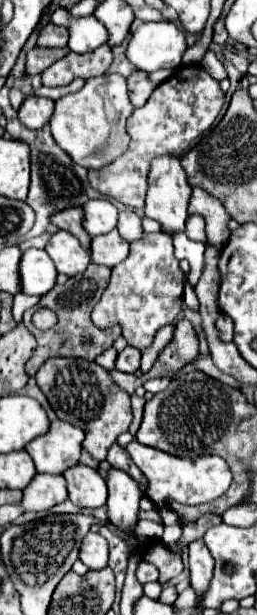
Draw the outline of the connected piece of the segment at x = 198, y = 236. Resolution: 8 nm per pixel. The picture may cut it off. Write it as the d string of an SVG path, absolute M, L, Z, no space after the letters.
M191 216L191 218L187 220L185 234L187 234L191 240L203 242L206 246L209 245L205 230L205 220L201 216Z

